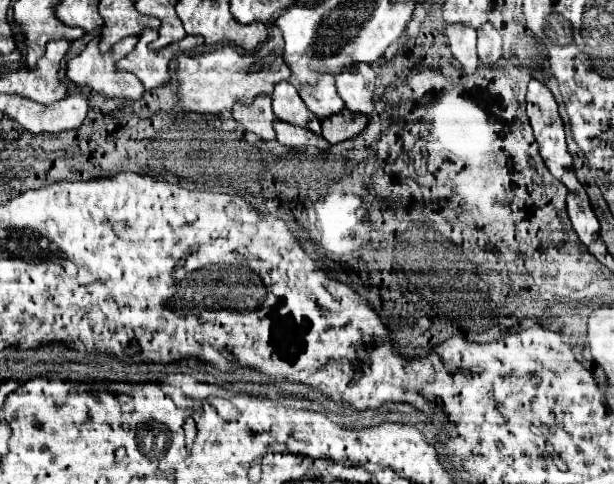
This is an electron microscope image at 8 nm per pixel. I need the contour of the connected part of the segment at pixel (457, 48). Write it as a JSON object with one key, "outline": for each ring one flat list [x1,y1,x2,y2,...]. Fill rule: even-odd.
{"outline":[[446,25,446,35,450,39,450,49,456,61,460,61,466,75,476,73,480,61,476,55,476,31,468,25]]}

